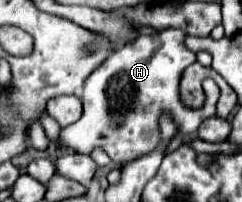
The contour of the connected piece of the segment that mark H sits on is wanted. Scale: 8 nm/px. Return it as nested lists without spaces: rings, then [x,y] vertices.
[[[165,29],[157,35],[141,35],[109,55],[107,61],[87,77],[81,95],[83,115],[73,125],[61,129],[61,143],[79,153],[91,153],[93,147],[103,147],[113,163],[125,163],[155,149],[161,111],[171,111],[173,119],[181,125],[181,135],[195,133],[203,119],[215,115],[220,90],[212,79],[206,79],[203,89],[207,99],[203,107],[189,109],[183,105],[179,81],[185,67],[195,61],[195,53],[183,45],[183,37],[185,33],[181,29]]]

